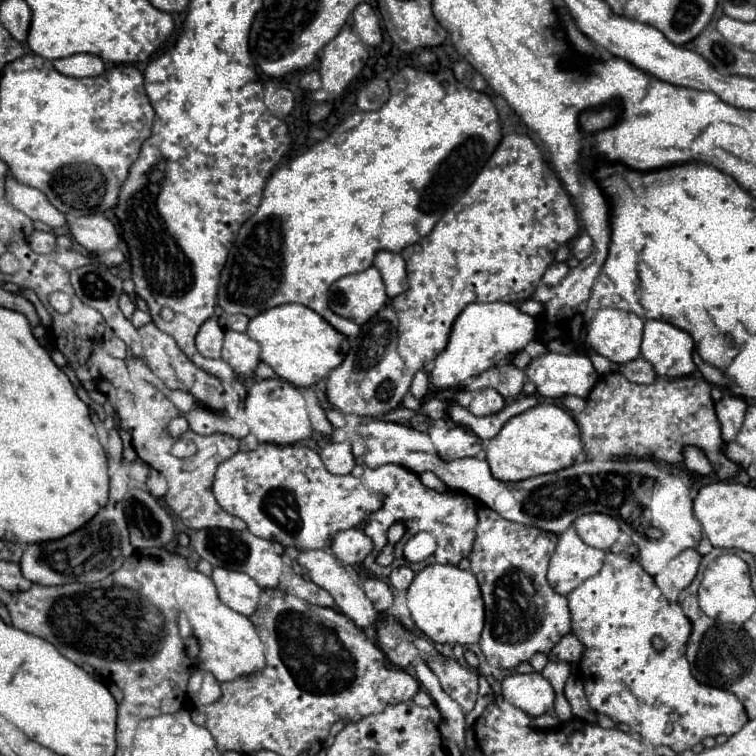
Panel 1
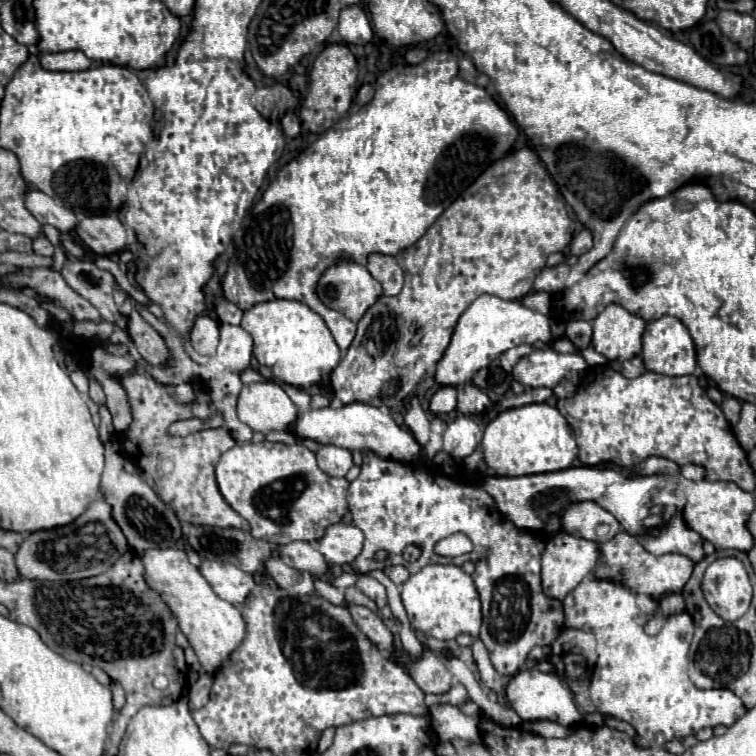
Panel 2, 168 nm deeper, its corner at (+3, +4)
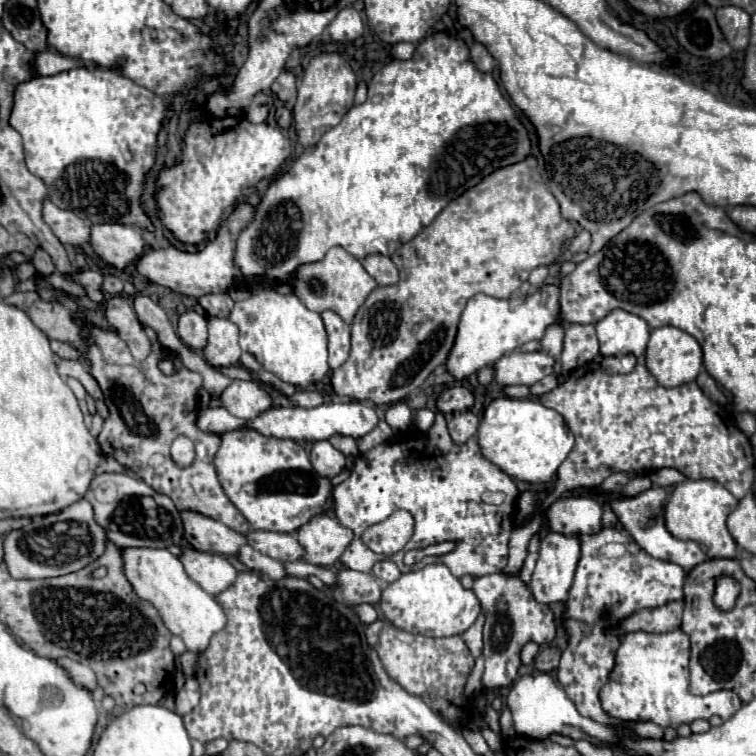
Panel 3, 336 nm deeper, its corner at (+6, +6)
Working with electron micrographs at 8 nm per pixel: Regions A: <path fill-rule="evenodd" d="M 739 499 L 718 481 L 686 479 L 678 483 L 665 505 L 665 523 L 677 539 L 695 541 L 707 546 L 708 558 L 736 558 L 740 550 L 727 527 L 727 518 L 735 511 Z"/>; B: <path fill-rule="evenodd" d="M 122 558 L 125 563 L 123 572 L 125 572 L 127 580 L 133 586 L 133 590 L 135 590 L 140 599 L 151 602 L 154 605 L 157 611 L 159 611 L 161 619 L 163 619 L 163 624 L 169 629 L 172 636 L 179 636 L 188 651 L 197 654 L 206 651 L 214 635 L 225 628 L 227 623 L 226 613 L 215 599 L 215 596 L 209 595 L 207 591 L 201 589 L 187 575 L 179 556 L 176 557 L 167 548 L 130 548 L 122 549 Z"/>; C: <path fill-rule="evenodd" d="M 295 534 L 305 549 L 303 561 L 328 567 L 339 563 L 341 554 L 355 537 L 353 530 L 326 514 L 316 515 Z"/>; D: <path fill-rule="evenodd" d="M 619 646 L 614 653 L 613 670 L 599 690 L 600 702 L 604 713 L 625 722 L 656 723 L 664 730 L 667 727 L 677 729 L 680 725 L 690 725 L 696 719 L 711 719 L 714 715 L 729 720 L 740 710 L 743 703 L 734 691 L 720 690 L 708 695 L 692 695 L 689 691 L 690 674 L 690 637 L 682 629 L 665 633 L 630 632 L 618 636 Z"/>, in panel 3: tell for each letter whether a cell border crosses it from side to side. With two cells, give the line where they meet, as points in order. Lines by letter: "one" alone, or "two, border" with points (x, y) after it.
A: one
B: one
C: one
D: one

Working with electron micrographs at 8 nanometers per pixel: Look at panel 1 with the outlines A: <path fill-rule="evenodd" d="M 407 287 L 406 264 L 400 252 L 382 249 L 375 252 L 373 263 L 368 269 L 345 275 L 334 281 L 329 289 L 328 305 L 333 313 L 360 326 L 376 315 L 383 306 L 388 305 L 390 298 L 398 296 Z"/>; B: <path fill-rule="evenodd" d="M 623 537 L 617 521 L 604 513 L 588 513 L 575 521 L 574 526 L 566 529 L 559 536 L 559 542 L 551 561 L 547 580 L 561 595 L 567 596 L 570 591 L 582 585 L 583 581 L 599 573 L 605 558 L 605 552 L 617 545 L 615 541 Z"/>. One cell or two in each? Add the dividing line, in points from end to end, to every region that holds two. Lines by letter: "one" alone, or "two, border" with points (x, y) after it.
A: two, border (372, 263), (380, 274), (383, 288), (389, 298)
B: two, border (574, 526), (573, 528), (584, 542), (600, 548), (604, 552)

